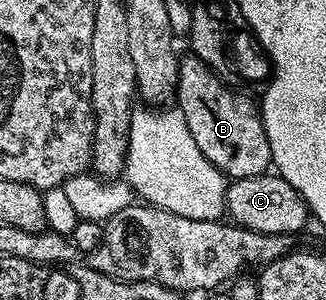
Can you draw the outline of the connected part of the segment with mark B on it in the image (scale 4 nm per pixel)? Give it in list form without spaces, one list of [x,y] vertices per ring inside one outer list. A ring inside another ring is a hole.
[[[187,56],[178,62],[176,108],[187,120],[188,131],[191,132],[196,147],[227,178],[263,176],[271,168],[272,162],[259,106],[255,102],[253,105],[244,94],[229,89],[217,77],[219,74],[200,58]]]

